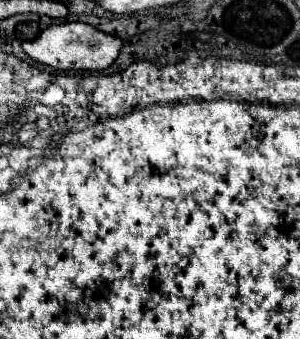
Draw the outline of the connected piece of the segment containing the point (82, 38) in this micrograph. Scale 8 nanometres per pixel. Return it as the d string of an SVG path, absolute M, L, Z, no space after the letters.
M61 23L47 27L37 39L25 41L21 47L31 59L49 65L57 71L101 71L117 59L121 39L107 35L87 23Z

